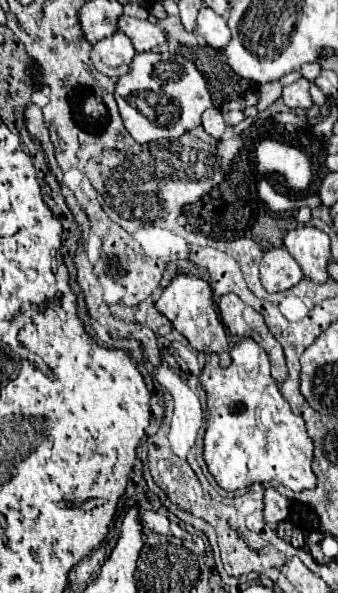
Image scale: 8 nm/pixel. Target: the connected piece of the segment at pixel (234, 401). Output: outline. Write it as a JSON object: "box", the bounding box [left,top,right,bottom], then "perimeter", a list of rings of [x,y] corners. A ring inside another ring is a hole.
{"box":[199,339,317,491],"perimeter":[[[243,339],[231,349],[231,365],[221,367],[215,353],[199,377],[207,393],[207,431],[203,437],[203,459],[209,473],[225,491],[247,489],[253,483],[279,481],[291,491],[313,489],[317,479],[311,471],[313,441],[305,431],[305,421],[293,415],[289,403],[279,393],[269,373],[265,349],[253,339]]]}

